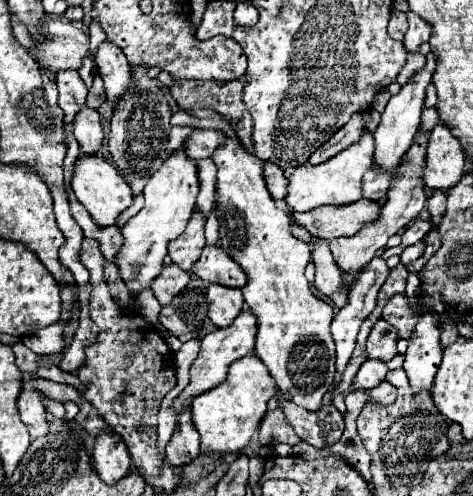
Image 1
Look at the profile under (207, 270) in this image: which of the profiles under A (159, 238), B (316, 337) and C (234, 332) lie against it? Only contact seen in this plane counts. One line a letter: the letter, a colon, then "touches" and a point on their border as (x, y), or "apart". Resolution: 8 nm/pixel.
A: apart
B: touches (237, 263)
C: apart

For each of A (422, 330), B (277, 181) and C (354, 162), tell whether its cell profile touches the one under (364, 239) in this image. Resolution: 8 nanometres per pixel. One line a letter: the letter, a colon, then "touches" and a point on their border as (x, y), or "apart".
A: apart
B: apart
C: apart

